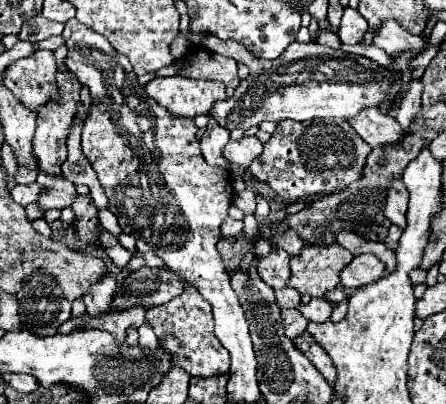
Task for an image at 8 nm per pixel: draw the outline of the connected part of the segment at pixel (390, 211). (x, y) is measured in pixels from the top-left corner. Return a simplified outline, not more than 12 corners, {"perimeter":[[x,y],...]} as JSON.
{"perimeter":[[393,181],[385,217],[405,229],[407,189]]}

